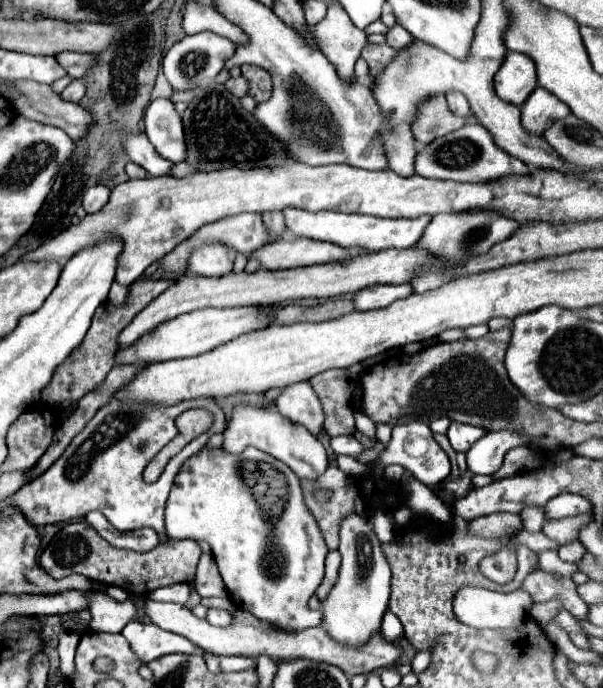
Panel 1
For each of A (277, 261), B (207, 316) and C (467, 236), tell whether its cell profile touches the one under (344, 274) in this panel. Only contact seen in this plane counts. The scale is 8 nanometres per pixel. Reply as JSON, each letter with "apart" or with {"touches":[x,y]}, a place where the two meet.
{"A":{"touches":[310,265]},"B":{"touches":[192,311]},"C":{"touches":[423,265]}}

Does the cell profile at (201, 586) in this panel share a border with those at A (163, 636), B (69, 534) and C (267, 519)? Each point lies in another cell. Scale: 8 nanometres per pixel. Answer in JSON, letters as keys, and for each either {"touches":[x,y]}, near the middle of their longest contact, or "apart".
{"A":"apart","B":{"touches":[197,566]},"C":{"touches":[220,574]}}

